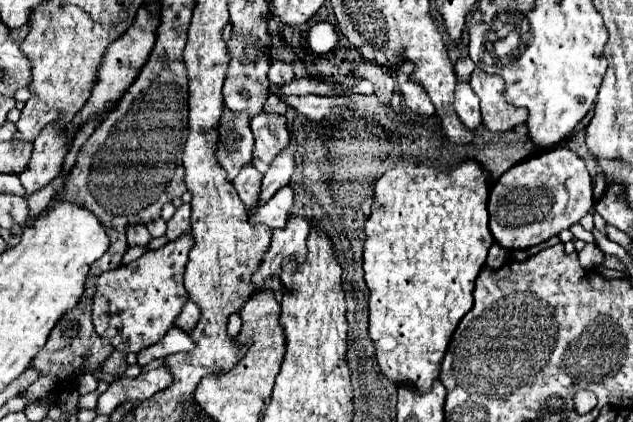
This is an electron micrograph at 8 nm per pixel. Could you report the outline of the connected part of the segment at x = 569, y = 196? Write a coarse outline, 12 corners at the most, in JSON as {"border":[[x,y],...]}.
{"border":[[567,148],[495,182],[489,230],[531,248],[579,222],[593,180]]}

